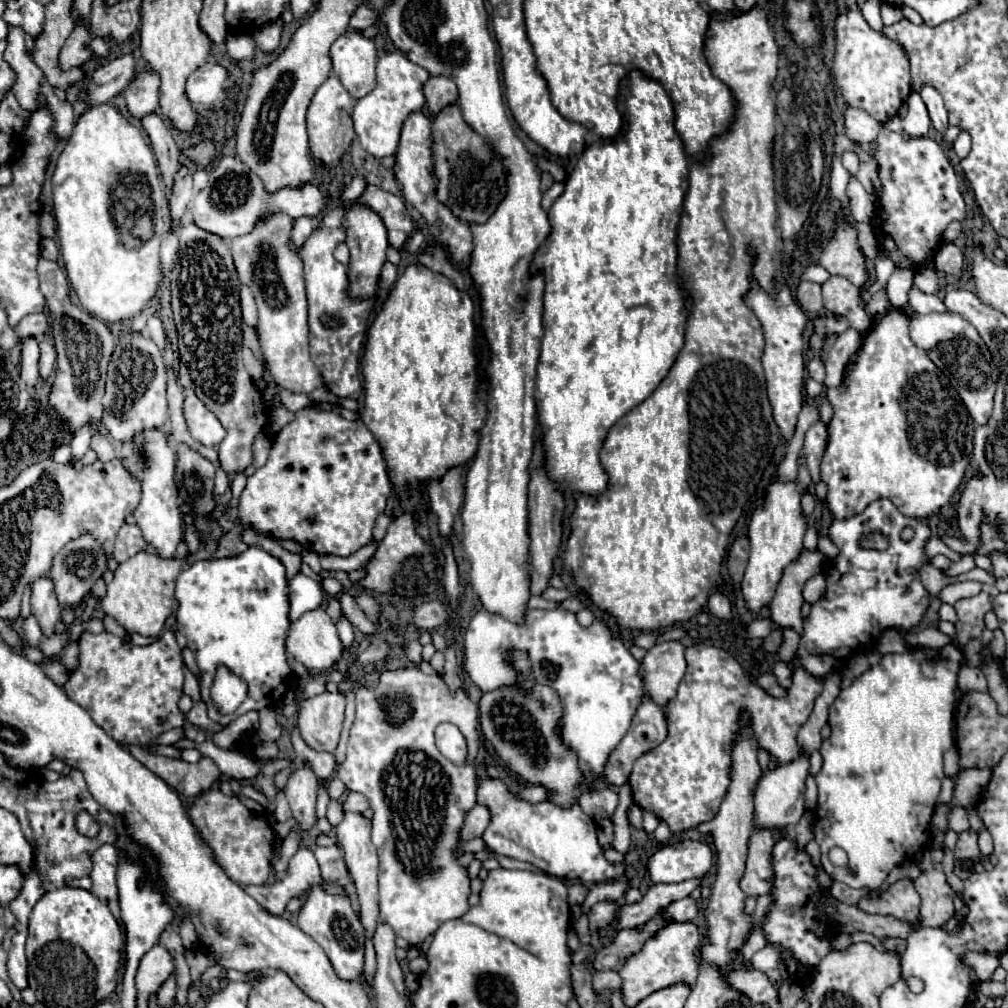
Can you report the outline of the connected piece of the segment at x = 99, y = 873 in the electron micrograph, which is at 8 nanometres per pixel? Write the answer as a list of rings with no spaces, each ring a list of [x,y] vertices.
[[[103,844],[93,854],[93,894],[101,900],[115,900],[117,886],[115,886],[115,872],[117,872],[117,848],[113,844]]]

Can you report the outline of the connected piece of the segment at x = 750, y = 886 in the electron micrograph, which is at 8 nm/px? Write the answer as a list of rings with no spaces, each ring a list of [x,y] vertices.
[[[757,828],[749,836],[749,852],[745,862],[745,872],[741,878],[741,890],[747,896],[763,896],[771,890],[771,848],[775,844],[773,832],[767,828]]]

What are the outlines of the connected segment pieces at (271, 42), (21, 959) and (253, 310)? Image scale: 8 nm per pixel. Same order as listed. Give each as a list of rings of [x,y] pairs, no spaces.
[[[277,22],[263,24],[259,28],[259,32],[255,32],[255,40],[257,40],[257,46],[263,52],[273,52],[279,46],[279,40],[281,40],[281,26]]]
[[[21,930],[11,938],[11,948],[9,948],[9,960],[7,960],[7,968],[9,968],[9,978],[11,982],[23,990],[27,986],[27,960],[25,960],[25,940],[27,940],[27,932]]]
[[[241,286],[241,310],[243,310],[243,320],[249,324],[249,326],[255,326],[257,324],[257,306],[255,306],[255,300],[253,300],[253,292],[249,286]]]

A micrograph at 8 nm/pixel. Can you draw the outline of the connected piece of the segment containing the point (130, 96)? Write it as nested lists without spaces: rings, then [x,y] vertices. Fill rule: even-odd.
[[[145,64],[143,72],[137,72],[135,80],[123,92],[129,112],[135,118],[151,114],[159,106],[159,74]]]

